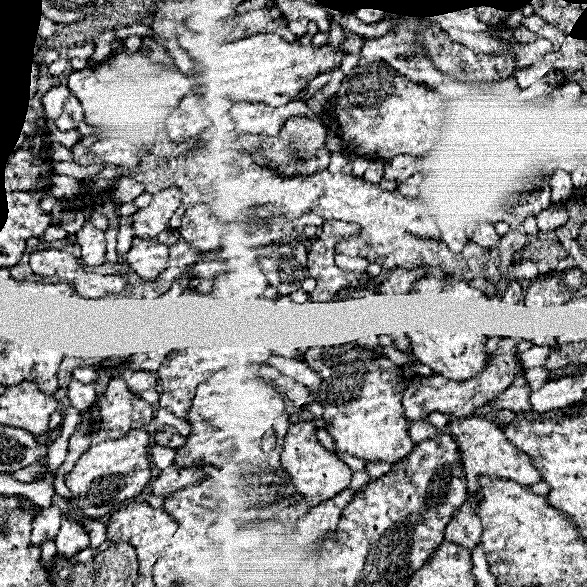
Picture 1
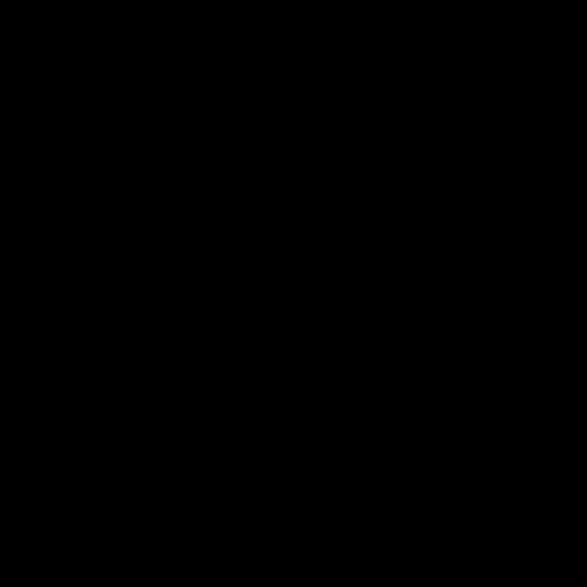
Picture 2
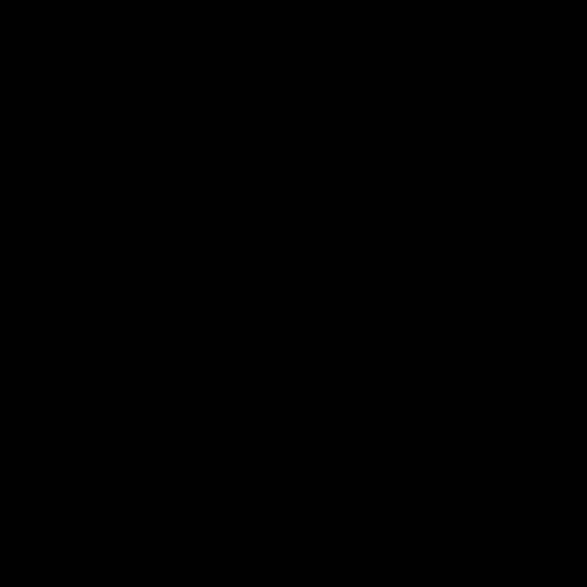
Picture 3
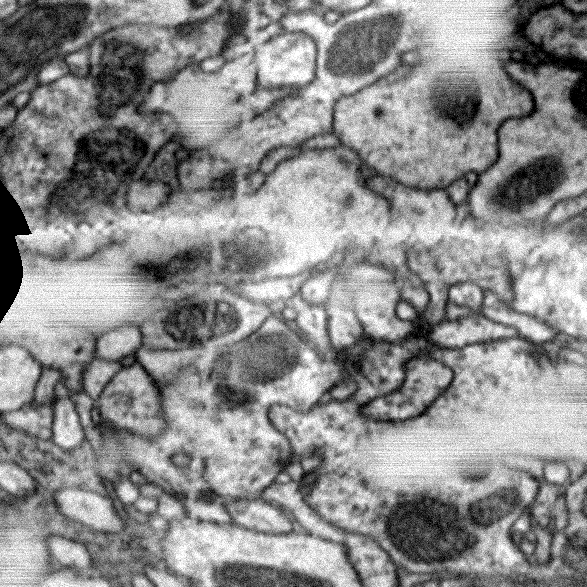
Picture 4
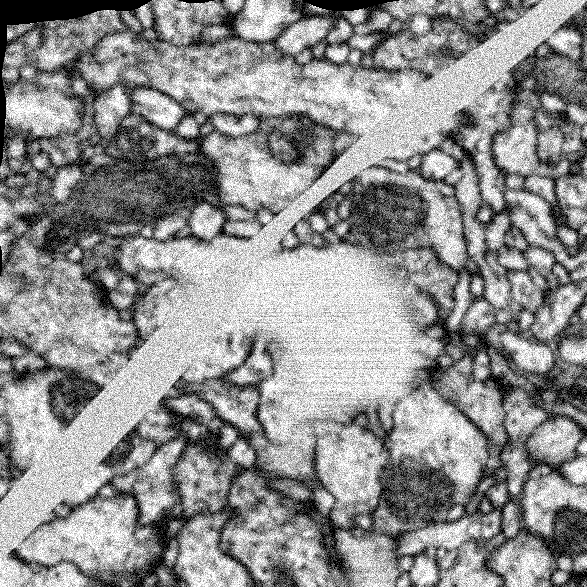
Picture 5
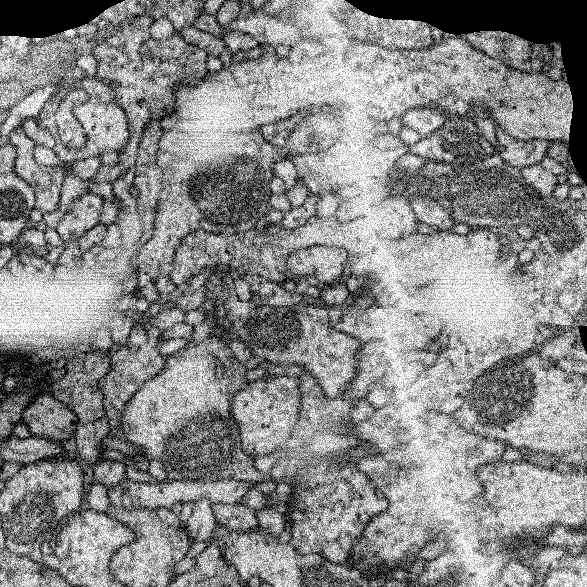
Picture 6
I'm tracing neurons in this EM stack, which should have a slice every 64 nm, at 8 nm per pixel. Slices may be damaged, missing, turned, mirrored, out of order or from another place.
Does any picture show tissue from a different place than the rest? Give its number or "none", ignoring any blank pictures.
4

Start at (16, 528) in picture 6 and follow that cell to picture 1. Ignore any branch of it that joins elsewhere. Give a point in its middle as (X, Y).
(111, 472)

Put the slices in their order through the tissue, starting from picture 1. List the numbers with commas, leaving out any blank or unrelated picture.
1, 5, 6

